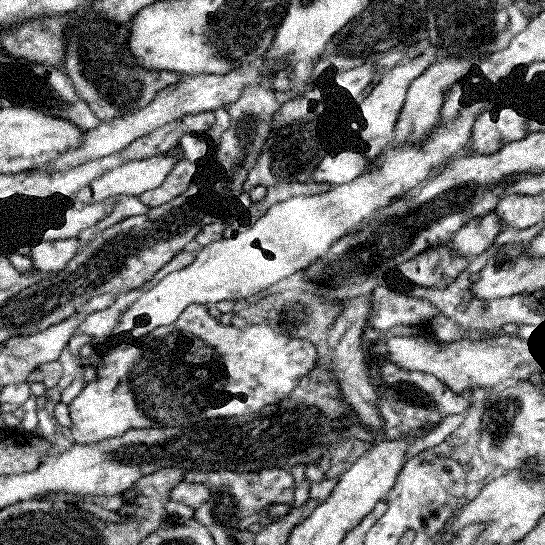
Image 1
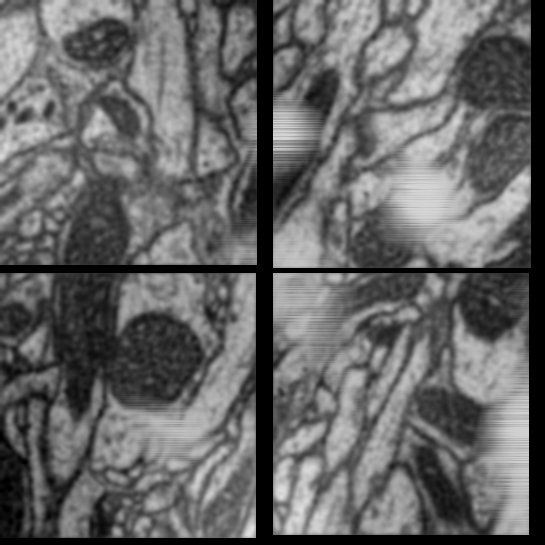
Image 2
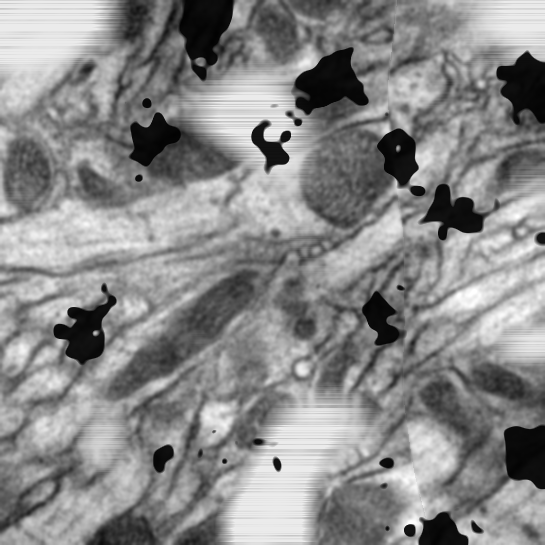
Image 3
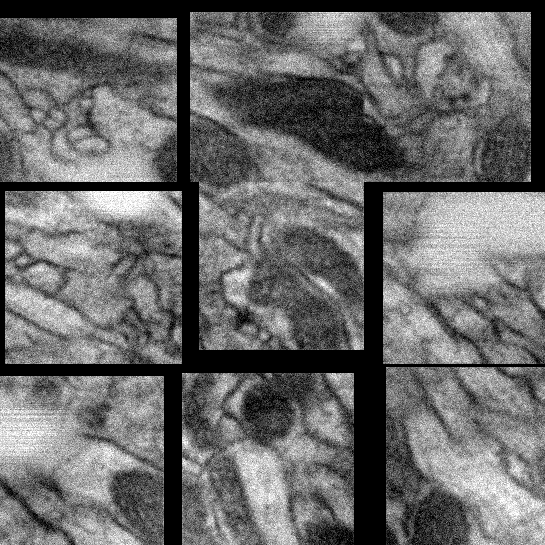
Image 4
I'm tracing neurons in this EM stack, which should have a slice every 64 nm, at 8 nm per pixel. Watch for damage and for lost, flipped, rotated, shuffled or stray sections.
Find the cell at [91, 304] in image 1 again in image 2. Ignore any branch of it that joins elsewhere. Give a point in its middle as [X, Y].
[232, 430]

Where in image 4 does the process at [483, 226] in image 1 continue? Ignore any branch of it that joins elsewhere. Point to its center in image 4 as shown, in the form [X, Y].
[462, 317]

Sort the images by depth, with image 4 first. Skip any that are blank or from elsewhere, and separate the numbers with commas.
4, 3, 2, 1

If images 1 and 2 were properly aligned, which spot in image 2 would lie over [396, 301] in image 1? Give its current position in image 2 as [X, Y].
[224, 141]

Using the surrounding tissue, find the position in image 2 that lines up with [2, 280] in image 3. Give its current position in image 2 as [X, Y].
[193, 0]

